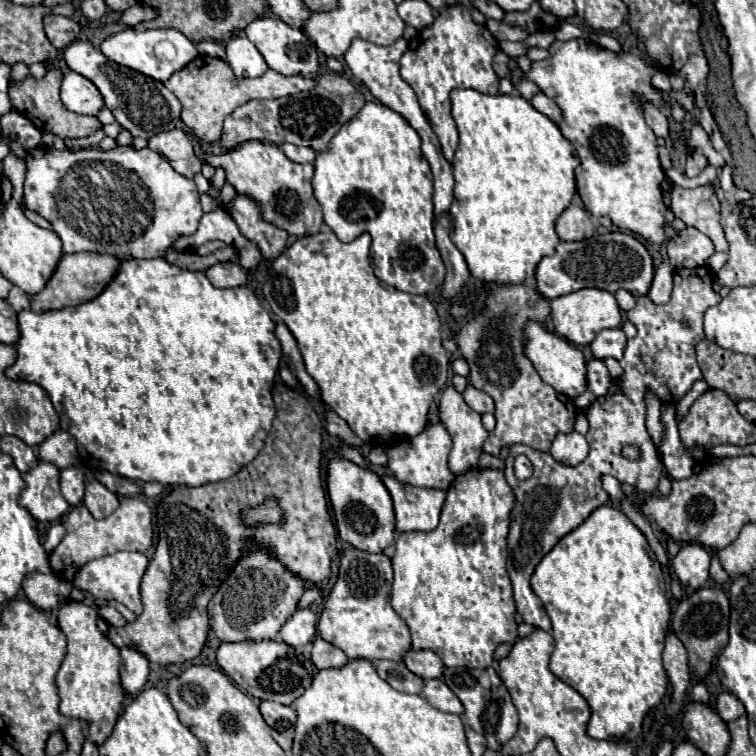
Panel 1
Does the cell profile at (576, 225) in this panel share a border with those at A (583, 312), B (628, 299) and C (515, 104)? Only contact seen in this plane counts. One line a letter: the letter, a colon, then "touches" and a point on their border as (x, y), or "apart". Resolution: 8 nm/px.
A: apart
B: apart
C: touches (557, 219)

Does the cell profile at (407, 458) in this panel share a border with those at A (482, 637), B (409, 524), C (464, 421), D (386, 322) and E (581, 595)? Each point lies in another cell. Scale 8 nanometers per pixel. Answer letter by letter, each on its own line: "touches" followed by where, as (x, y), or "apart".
A: touches (451, 482)
B: touches (416, 485)
C: touches (451, 446)
D: touches (406, 438)
E: apart

